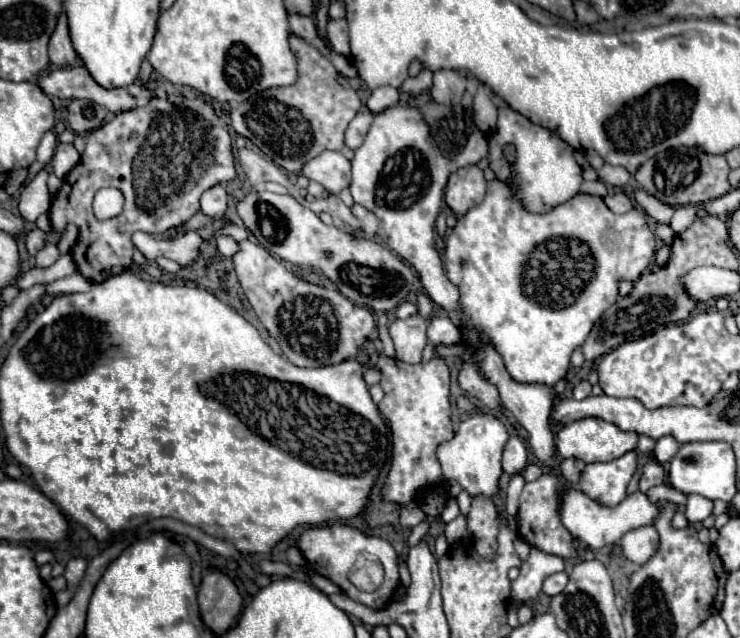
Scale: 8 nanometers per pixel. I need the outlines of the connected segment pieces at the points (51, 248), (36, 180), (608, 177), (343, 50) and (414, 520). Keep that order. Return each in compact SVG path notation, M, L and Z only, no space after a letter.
M48 243L42 251L36 253L36 267L40 267L40 269L48 269L48 267L54 265L58 259L60 259L60 251L58 251L58 247Z
M40 171L22 188L18 210L24 220L35 223L38 215L48 211L48 207L50 207L48 195L50 193L48 193L48 187L46 187L46 179L48 179L48 171Z
M608 163L598 171L598 177L600 177L600 181L604 181L606 185L612 185L612 187L624 187L628 183L628 171L624 167L614 167Z
M344 19L340 21L328 21L328 27L326 27L328 35L330 35L330 45L332 49L342 55L342 57L350 57L350 45L348 45L348 25Z
M416 503L402 505L402 509L400 509L400 525L402 525L402 527L406 527L406 529L416 527L424 517L426 517L426 515L424 515L424 511L422 511Z

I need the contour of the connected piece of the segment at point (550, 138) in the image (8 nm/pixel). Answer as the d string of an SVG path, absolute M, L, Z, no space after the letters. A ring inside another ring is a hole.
M510 107L498 109L498 125L488 143L488 161L496 179L508 183L516 193L516 199L530 213L548 213L548 209L562 205L580 191L582 167L574 159L574 149L550 129L534 125ZM506 145L514 145L516 149L514 163L508 163L504 157Z

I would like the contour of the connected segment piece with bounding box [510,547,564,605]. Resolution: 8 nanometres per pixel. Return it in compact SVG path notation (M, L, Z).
M532 547L530 557L520 567L520 577L512 581L510 605L522 605L536 599L542 581L558 571L564 571L564 559Z

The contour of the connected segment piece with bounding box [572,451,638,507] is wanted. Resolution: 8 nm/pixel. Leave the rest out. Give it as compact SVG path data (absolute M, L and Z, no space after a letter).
M630 451L620 459L608 463L586 465L586 469L580 473L578 483L572 487L600 505L616 507L626 497L628 481L632 479L636 469L636 453Z

